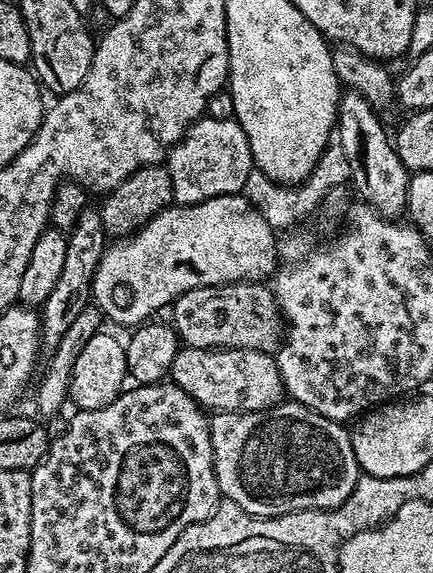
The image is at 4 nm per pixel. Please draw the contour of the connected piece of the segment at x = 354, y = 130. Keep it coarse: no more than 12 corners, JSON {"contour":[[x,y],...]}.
{"contour":[[340,94],[337,144],[358,198],[404,218],[411,175],[380,116]]}

